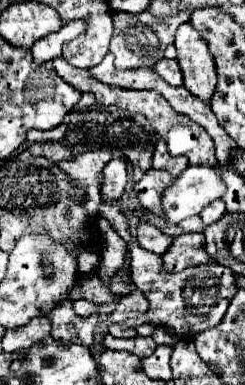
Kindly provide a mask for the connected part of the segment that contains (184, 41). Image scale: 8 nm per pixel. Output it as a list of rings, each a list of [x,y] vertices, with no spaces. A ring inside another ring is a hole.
[[[184,23],[177,29],[175,47],[185,89],[199,99],[211,99],[217,75],[207,43],[190,23]]]

